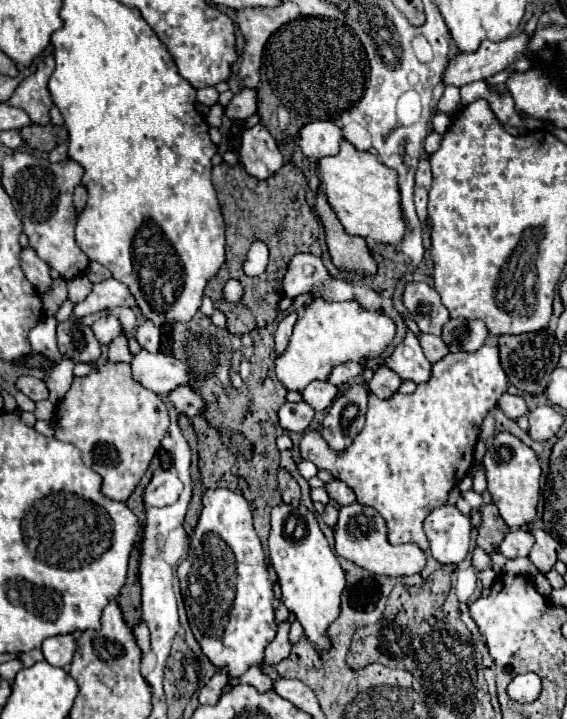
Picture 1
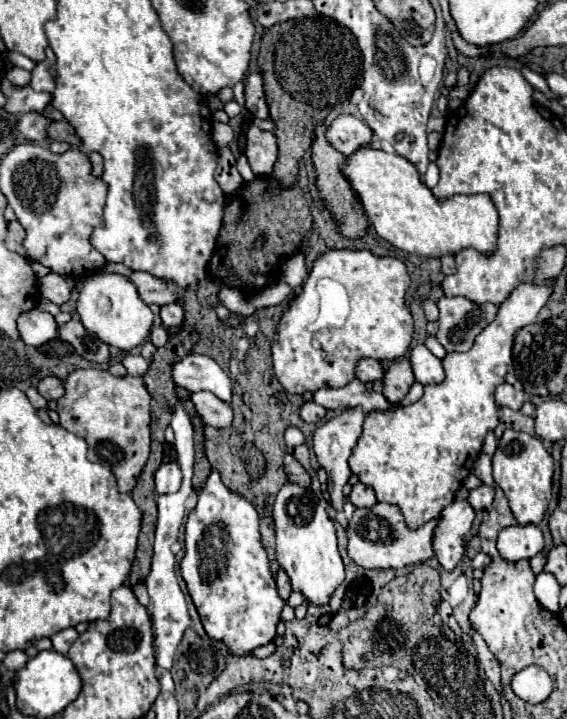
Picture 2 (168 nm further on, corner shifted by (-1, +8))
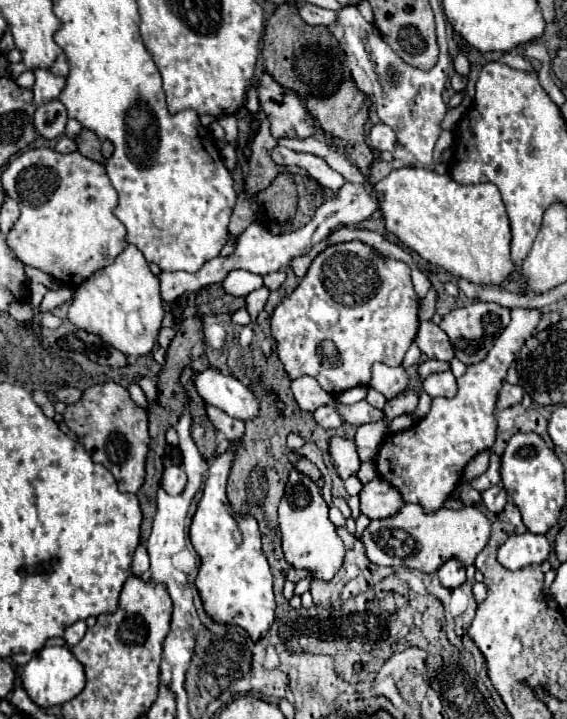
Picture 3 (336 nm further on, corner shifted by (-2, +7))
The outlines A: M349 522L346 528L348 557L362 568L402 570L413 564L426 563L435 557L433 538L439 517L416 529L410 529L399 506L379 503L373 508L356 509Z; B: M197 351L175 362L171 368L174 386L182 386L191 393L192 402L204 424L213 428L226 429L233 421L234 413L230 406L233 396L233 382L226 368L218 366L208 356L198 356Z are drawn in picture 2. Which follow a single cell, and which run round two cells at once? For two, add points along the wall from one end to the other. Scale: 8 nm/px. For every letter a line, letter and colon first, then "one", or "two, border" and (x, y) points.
A: one
B: two, border (191, 393), (202, 390), (211, 391), (229, 405)

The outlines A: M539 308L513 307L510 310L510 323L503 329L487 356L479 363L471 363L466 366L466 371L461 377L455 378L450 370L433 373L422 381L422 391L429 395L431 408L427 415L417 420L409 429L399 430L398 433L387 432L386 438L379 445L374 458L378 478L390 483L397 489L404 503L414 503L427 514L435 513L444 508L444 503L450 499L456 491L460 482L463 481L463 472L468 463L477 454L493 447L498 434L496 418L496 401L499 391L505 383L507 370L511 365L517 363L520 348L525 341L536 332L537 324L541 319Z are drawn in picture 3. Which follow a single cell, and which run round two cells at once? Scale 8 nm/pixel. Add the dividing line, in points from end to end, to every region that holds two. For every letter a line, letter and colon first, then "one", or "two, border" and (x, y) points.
A: two, border (456, 378), (455, 394), (450, 397), (434, 396), (432, 398)

